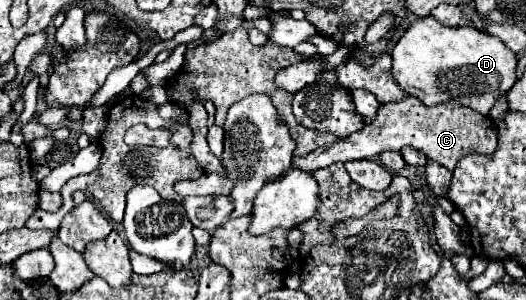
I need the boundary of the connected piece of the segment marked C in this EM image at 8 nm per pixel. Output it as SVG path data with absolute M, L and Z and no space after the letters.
M405 96L399 102L381 104L375 114L375 120L369 122L363 128L363 132L355 132L345 140L337 140L329 148L317 148L315 152L303 158L293 158L291 168L299 168L303 172L315 172L335 162L373 158L375 154L381 154L385 150L401 150L403 146L413 146L421 150L427 158L453 170L455 164L467 154L473 154L473 152L493 154L495 152L497 132L493 130L491 122L493 122L491 118L481 116L475 110L463 104L455 104L451 100L443 104L435 104L435 106L423 106L417 98Z

